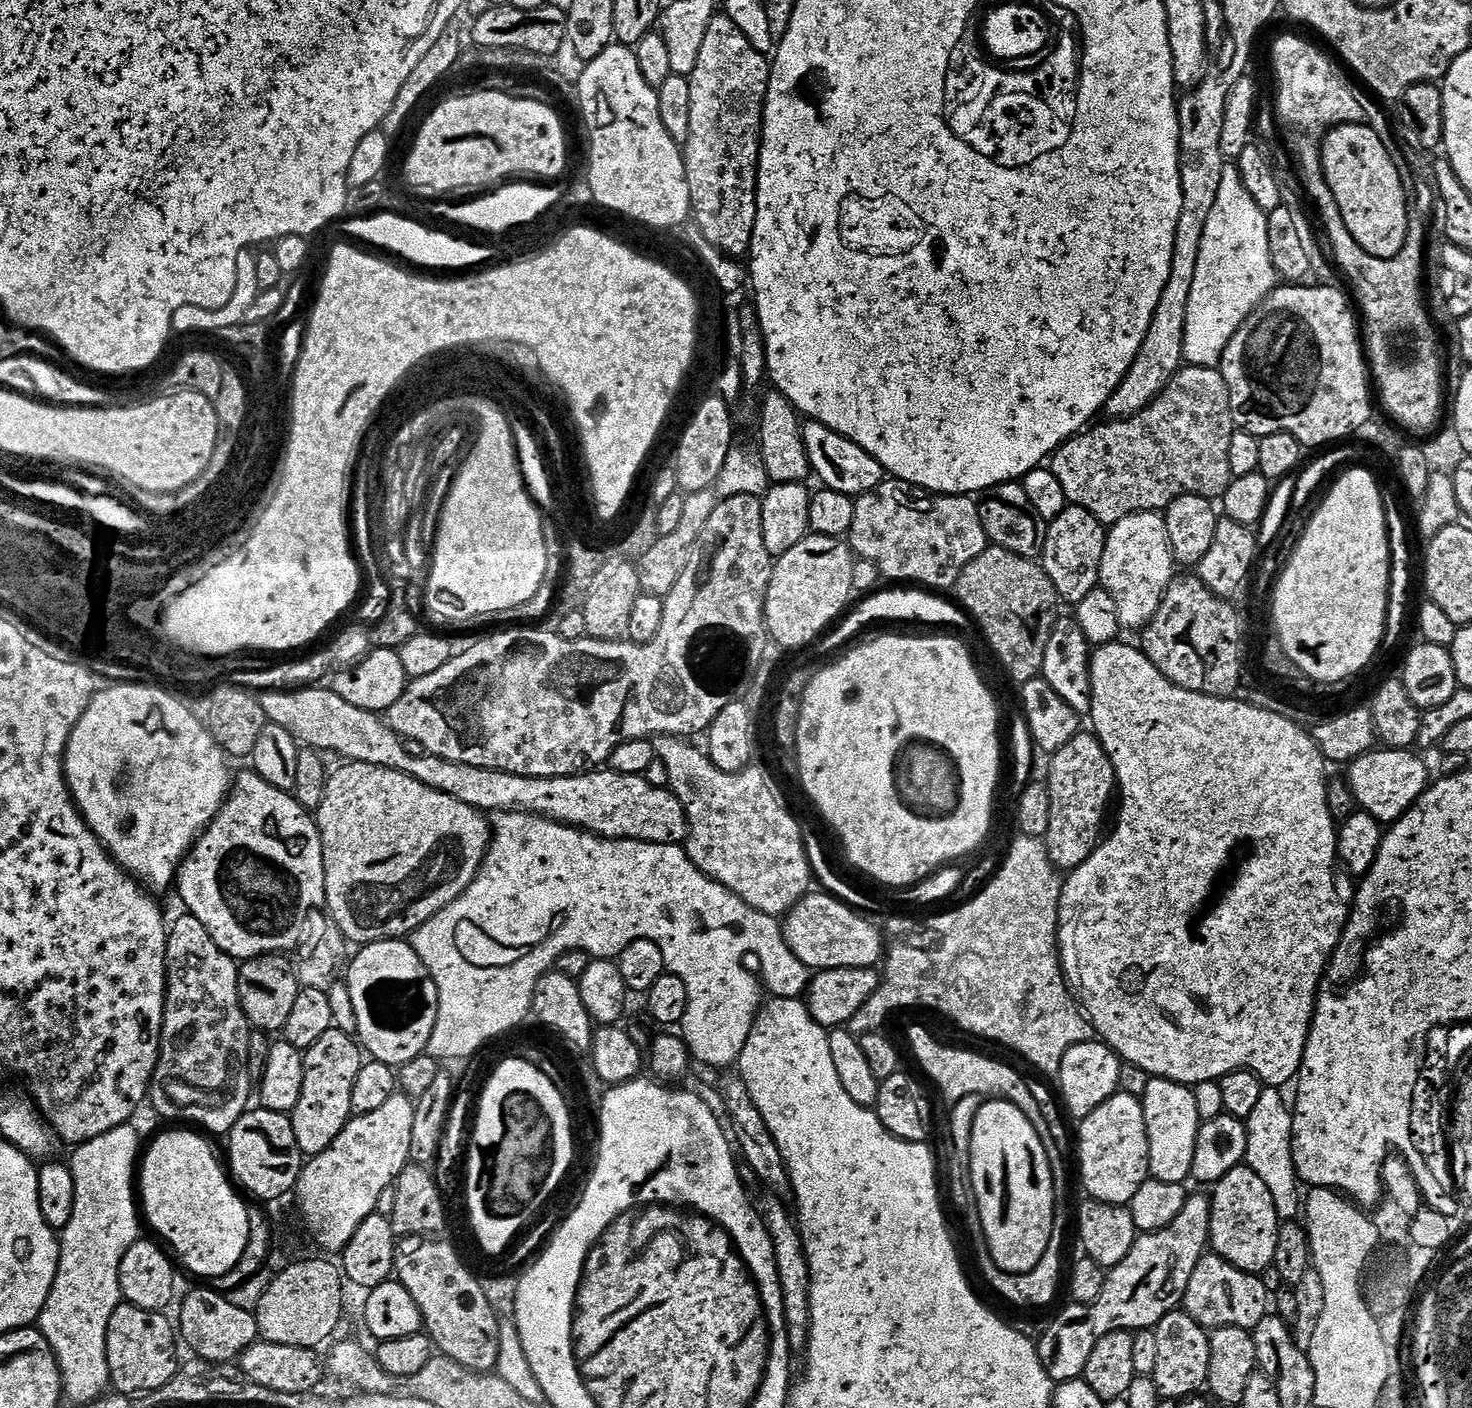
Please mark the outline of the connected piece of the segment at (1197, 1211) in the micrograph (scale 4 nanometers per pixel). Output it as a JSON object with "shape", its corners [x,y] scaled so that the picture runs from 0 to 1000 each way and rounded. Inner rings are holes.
{"shape":[[[808,849],[804,854],[804,859],[800,862],[800,865],[798,865],[796,869],[793,869],[791,872],[787,872],[786,875],[778,875],[772,877],[770,885],[768,888],[768,891],[765,891],[765,893],[762,893],[761,898],[757,898],[755,901],[751,906],[750,913],[749,913],[749,919],[746,919],[746,922],[743,926],[732,926],[730,925],[726,925],[726,929],[723,929],[717,935],[715,938],[715,941],[707,947],[707,952],[705,951],[705,960],[707,962],[707,967],[708,970],[711,973],[711,976],[718,984],[724,983],[726,980],[732,980],[736,978],[738,973],[738,967],[740,967],[740,962],[743,962],[743,956],[746,956],[747,951],[751,947],[757,946],[759,945],[783,945],[785,944],[785,940],[789,936],[792,936],[792,933],[800,931],[802,928],[806,916],[808,913],[808,908],[811,905],[811,902],[814,899],[814,896],[819,891],[819,887],[821,886],[821,883],[821,871],[822,871],[822,865],[823,864],[823,853],[820,849],[818,849],[810,849]]]}

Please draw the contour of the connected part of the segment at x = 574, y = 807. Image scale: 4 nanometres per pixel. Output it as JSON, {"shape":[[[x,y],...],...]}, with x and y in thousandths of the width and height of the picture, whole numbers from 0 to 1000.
{"shape":[[[314,543],[314,548],[308,547],[308,560],[313,561],[311,570],[329,577],[336,574],[353,575],[401,591],[411,597],[438,597],[440,599],[464,600],[467,595],[467,579],[465,577],[459,563],[453,559],[445,560],[438,553],[440,553],[415,547],[400,547],[383,552],[351,551],[348,548],[325,545],[321,543]]]}

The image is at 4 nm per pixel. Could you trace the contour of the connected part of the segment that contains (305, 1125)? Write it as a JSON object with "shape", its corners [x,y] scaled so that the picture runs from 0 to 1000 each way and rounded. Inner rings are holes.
{"shape":[[[227,729],[221,732],[221,734],[219,734],[213,743],[209,744],[206,751],[205,777],[202,780],[202,786],[200,786],[197,792],[204,817],[207,822],[211,822],[224,815],[240,792],[240,767],[243,766],[246,755],[246,744],[237,734]]]}

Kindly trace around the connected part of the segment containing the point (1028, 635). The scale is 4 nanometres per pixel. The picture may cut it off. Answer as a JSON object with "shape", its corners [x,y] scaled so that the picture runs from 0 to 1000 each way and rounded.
{"shape":[[[673,388],[655,403],[649,412],[648,423],[656,432],[653,433],[668,448],[686,482],[694,487],[709,478],[711,459],[719,440],[717,429],[721,428],[721,425],[711,405],[703,397]]]}

